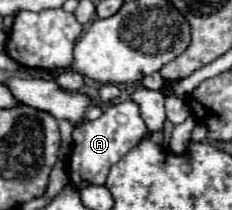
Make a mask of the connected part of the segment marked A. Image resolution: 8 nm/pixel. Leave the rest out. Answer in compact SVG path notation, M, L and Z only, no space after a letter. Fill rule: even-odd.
M134 101L110 105L98 119L76 125L72 131L74 143L70 153L70 181L78 189L86 185L102 185L108 177L110 167L118 163L128 151L132 151L146 135L146 123L142 121L140 107Z

